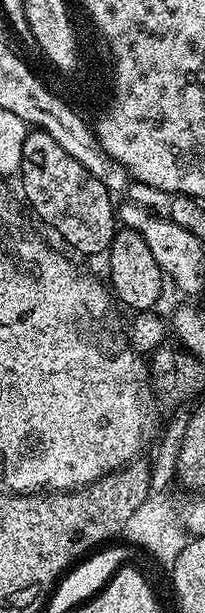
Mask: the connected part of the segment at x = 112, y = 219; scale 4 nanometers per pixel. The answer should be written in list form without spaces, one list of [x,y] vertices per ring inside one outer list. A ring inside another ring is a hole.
[[[38,130],[28,131],[25,150],[21,150],[21,170],[18,179],[23,180],[22,199],[31,203],[31,208],[68,244],[83,256],[102,257],[111,247],[117,231],[117,208],[111,200],[113,193],[73,154],[61,150],[55,139]]]

